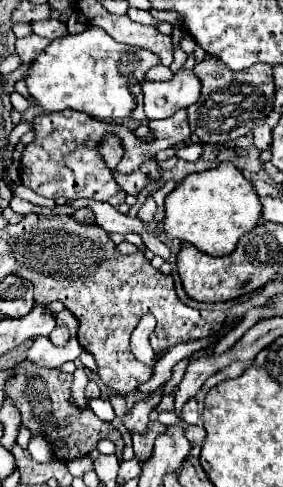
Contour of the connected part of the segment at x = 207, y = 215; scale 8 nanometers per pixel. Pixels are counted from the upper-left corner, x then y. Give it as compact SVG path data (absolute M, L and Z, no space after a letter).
M218 165L204 173L188 175L164 203L162 231L170 239L190 243L206 255L230 255L238 239L254 229L260 219L260 199L252 183L234 165Z

